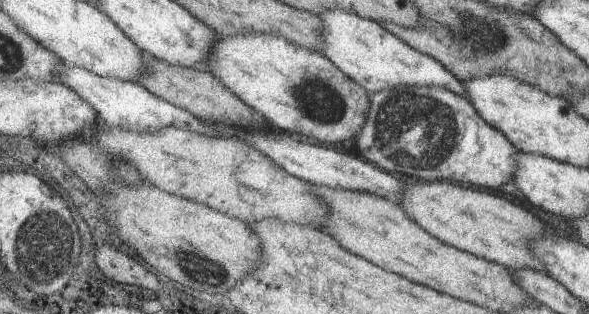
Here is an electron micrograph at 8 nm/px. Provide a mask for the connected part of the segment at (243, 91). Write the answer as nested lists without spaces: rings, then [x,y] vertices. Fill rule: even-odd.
[[[233,35],[233,37],[227,37],[227,39],[221,37],[218,46],[215,47],[215,55],[213,59],[209,61],[208,70],[212,75],[220,80],[231,92],[234,92],[246,105],[249,105],[253,110],[256,110],[259,114],[262,114],[269,123],[271,123],[277,130],[281,130],[285,133],[291,133],[297,137],[303,137],[309,141],[315,141],[323,145],[335,145],[336,143],[345,143],[347,139],[355,141],[357,135],[363,131],[365,123],[367,123],[367,113],[369,113],[369,107],[371,107],[371,97],[369,92],[360,83],[357,83],[355,79],[342,73],[329,59],[320,52],[311,51],[305,49],[305,47],[297,47],[293,43],[289,43],[287,39],[282,37],[275,37],[275,35]]]

